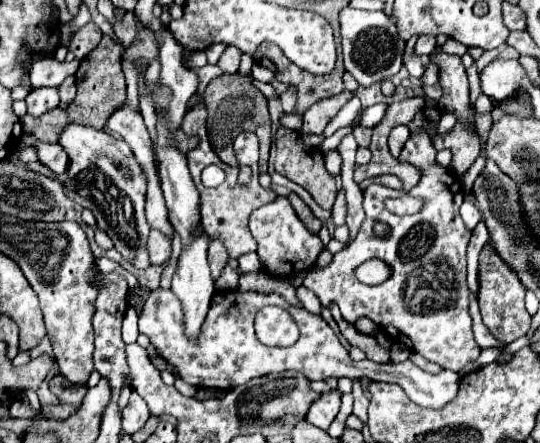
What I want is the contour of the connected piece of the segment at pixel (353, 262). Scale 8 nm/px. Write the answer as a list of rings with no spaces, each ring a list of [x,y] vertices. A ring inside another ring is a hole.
[[[426,106],[422,116],[430,124],[430,130],[422,126],[422,130],[412,132],[400,152],[400,162],[414,164],[422,172],[420,182],[408,193],[384,184],[370,184],[364,190],[366,220],[362,222],[356,240],[344,252],[338,252],[330,266],[310,272],[304,280],[304,286],[310,288],[324,306],[336,302],[348,322],[354,324],[360,316],[368,316],[380,326],[380,330],[390,334],[394,342],[414,348],[414,352],[422,354],[430,362],[440,364],[442,368],[460,372],[468,364],[476,362],[482,352],[472,336],[472,320],[468,316],[466,246],[470,240],[470,230],[460,218],[460,206],[464,202],[460,180],[450,174],[448,168],[436,162],[432,136],[438,130],[442,114],[436,106]],[[404,194],[424,200],[422,210],[412,216],[388,214],[382,202],[386,198],[400,198]],[[374,220],[382,220],[392,228],[392,236],[388,240],[376,240],[372,232]],[[368,258],[384,260],[390,266],[392,276],[378,286],[358,284],[352,272]],[[428,316],[432,316],[432,324],[428,324]]]

